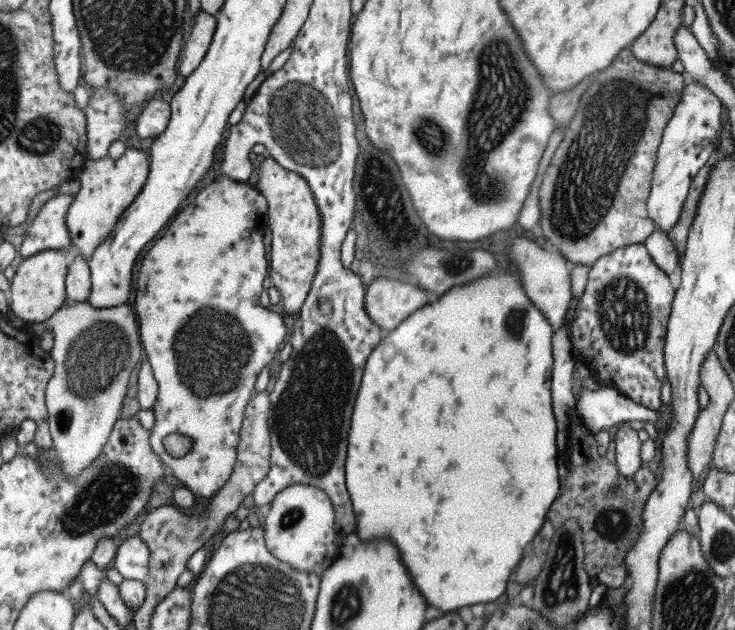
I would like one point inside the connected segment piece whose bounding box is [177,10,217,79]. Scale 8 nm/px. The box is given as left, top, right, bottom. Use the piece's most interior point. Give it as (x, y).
(198, 44)

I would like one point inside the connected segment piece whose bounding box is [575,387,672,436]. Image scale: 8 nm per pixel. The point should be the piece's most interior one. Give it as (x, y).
(597, 410)

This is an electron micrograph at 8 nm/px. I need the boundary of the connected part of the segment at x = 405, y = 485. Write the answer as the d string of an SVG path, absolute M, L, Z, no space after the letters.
M506 268L482 276L474 282L450 288L444 296L438 298L438 302L434 302L434 306L426 303L426 306L408 315L408 318L394 330L389 331L388 336L378 343L366 361L362 386L352 414L352 428L348 440L350 444L345 463L346 488L353 504L353 511L356 513L356 534L364 542L388 536L382 540L396 543L404 565L412 575L414 585L420 589L428 606L438 608L441 614L456 612L463 606L496 601L504 597L510 574L518 570L527 546L532 544L534 537L541 530L548 510L561 492L560 470L556 458L559 451L559 448L556 448L558 426L551 396L554 331L552 325L548 324L550 324L548 317L538 307L534 307L518 275L510 268Z

